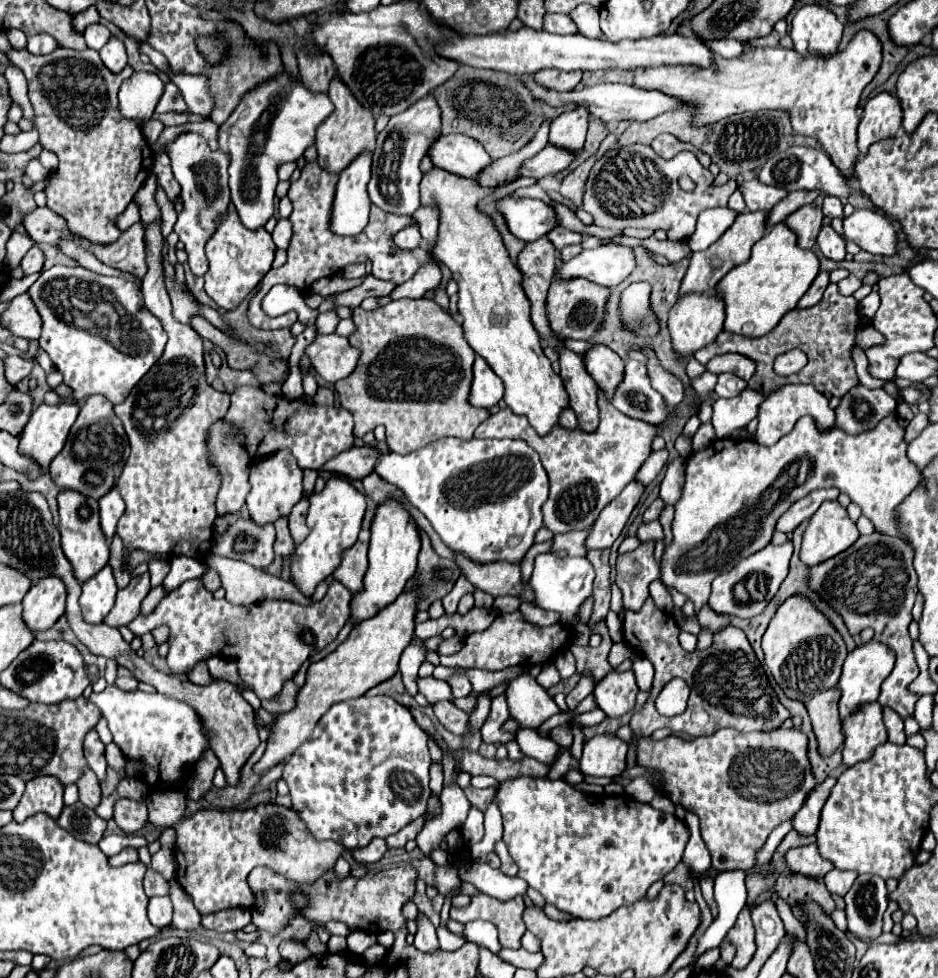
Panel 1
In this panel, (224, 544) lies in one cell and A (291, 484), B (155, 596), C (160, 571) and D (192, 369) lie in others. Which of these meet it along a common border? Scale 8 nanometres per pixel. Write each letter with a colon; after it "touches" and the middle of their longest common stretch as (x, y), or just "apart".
A: touches (259, 523)
B: apart
C: apart
D: touches (211, 541)

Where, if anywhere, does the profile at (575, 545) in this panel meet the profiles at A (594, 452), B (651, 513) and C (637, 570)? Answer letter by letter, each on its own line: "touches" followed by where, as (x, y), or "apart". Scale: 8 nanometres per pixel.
A: touches (572, 530)
B: apart
C: apart

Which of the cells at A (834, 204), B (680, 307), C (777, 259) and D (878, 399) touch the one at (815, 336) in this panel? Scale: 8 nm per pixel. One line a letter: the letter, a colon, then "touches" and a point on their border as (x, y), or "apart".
A: apart
B: touches (709, 343)
C: touches (765, 333)
D: touches (848, 390)

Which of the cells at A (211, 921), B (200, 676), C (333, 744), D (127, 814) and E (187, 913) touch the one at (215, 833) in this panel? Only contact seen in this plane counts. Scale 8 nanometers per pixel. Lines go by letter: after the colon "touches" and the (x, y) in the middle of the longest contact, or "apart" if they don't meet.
A: touches (225, 909)
B: apart
C: touches (312, 833)
D: touches (147, 811)
E: touches (189, 896)

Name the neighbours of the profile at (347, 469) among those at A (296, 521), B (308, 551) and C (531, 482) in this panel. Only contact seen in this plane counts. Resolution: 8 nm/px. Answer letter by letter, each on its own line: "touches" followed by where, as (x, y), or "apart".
A: apart
B: touches (342, 475)
C: touches (376, 464)

